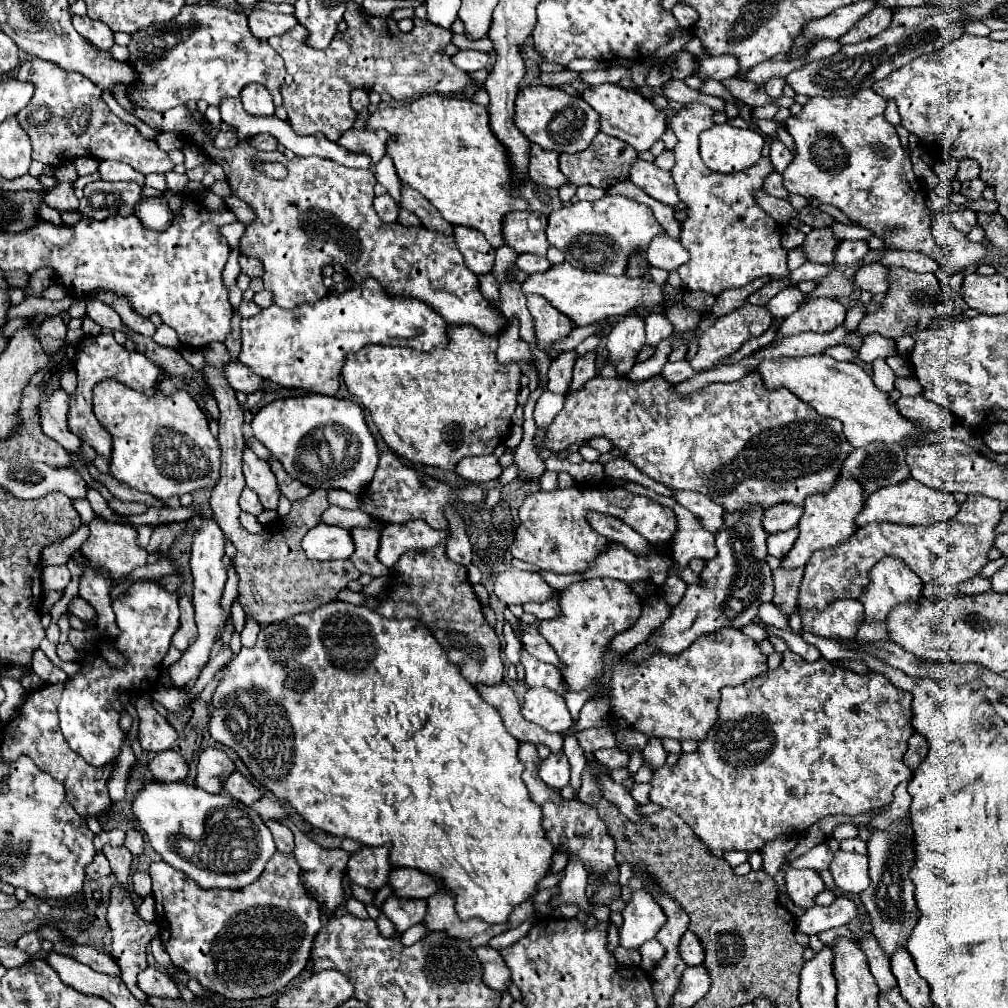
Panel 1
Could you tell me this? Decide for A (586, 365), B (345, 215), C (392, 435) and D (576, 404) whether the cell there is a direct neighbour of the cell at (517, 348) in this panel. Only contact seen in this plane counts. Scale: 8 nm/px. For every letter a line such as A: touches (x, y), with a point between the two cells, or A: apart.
A: apart
B: touches (503, 328)
C: touches (496, 355)
D: apart

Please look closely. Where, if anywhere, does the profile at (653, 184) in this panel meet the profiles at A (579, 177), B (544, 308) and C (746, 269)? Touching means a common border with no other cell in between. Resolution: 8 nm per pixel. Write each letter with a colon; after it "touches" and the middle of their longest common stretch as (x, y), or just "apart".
A: touches (630, 166)
B: apart
C: touches (674, 185)

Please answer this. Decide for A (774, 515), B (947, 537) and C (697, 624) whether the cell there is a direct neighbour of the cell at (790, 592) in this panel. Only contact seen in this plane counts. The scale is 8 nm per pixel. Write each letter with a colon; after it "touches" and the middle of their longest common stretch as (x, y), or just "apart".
A: apart
B: touches (798, 588)
C: touches (773, 585)

